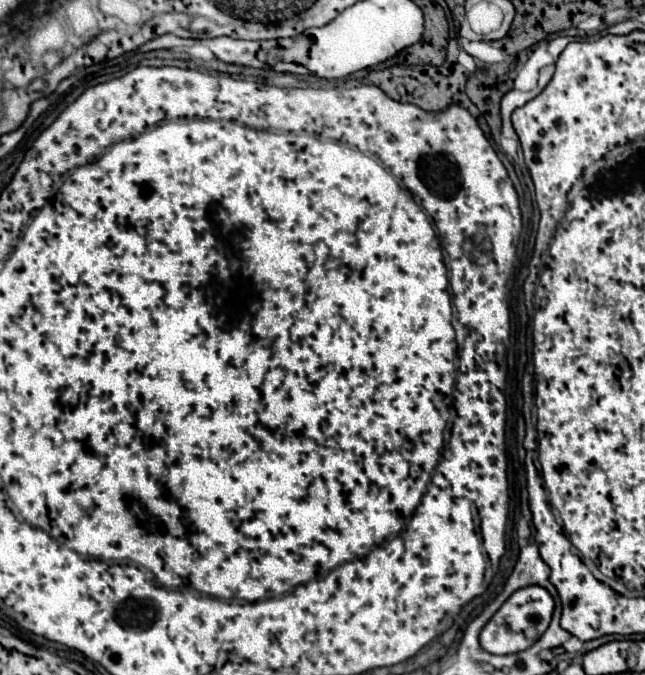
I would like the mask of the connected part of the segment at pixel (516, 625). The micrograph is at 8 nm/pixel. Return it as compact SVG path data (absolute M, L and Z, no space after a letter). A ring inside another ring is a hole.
M533 584L533 586L525 586L521 590L515 590L503 602L503 606L493 614L493 618L483 626L483 630L479 634L481 648L491 654L521 652L521 650L529 648L535 640L539 640L539 636L547 630L547 626L551 622L551 614L553 614L553 598L545 588Z

